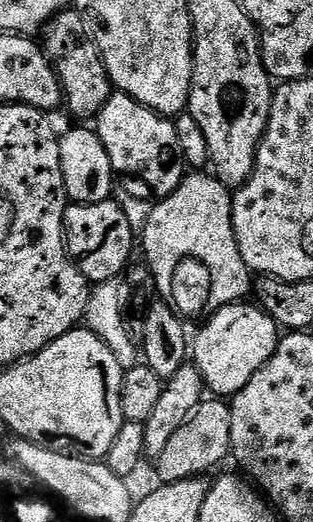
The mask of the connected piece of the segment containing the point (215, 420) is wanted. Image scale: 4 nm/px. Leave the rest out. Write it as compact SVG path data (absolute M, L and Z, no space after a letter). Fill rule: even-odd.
M206 397L198 408L190 414L190 420L168 440L164 453L156 460L159 484L179 483L185 479L196 479L205 476L205 471L213 469L217 463L222 463L230 455L232 441L232 413L229 402L218 397Z

